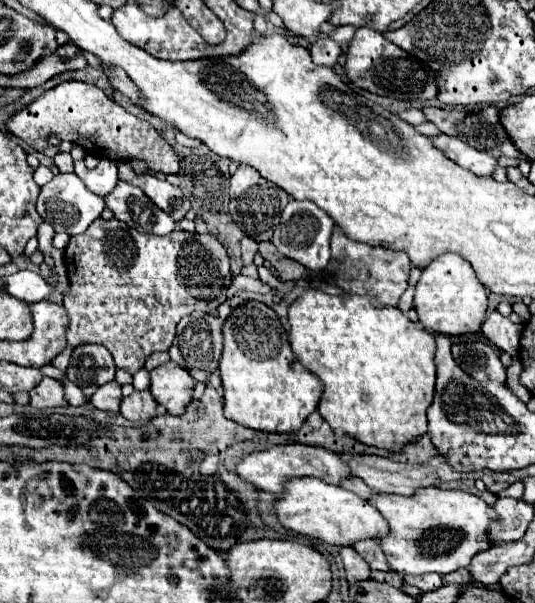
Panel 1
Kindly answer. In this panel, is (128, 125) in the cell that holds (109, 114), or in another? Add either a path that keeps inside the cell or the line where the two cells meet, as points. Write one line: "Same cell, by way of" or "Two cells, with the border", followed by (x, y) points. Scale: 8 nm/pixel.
Same cell, by way of (121, 118)

